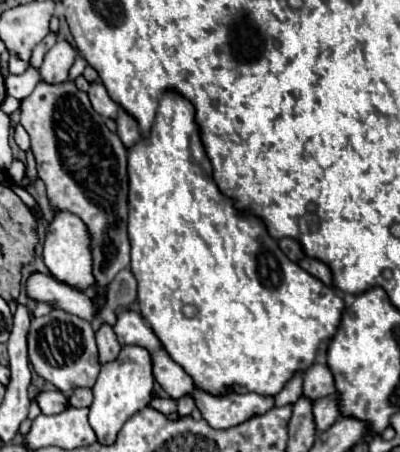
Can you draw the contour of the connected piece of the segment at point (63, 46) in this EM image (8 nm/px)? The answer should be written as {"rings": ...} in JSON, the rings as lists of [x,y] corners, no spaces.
{"rings":[[[57,41],[45,55],[43,65],[39,69],[41,81],[49,81],[53,85],[67,81],[69,67],[75,61],[75,49],[67,41]]]}

